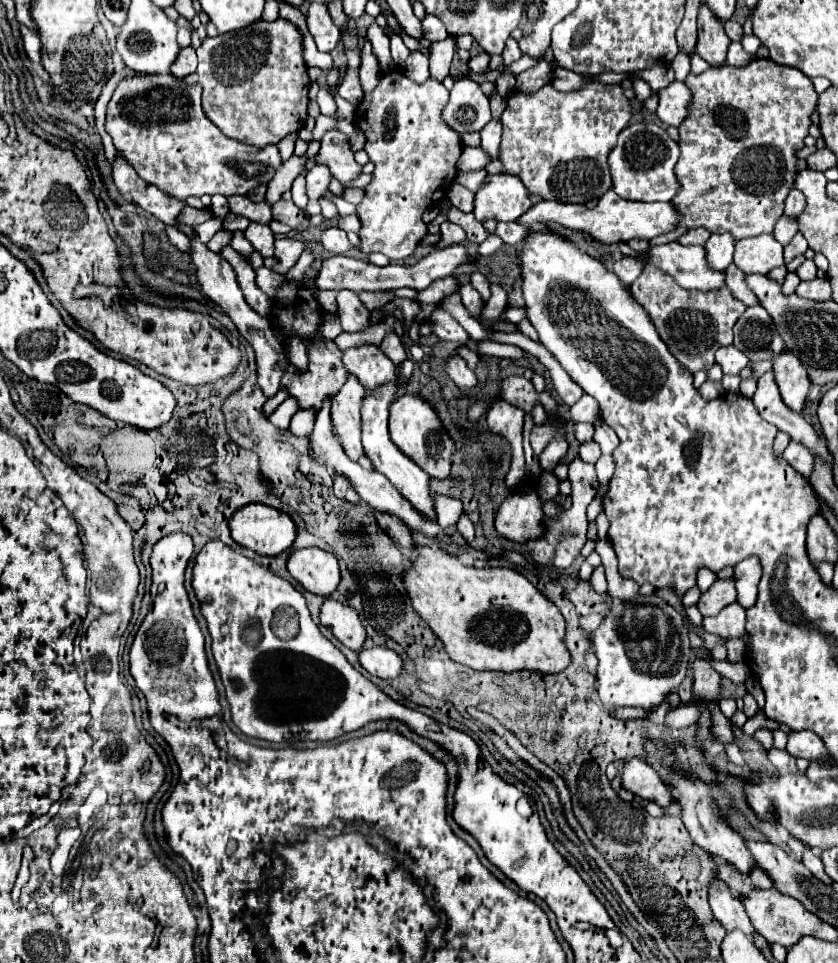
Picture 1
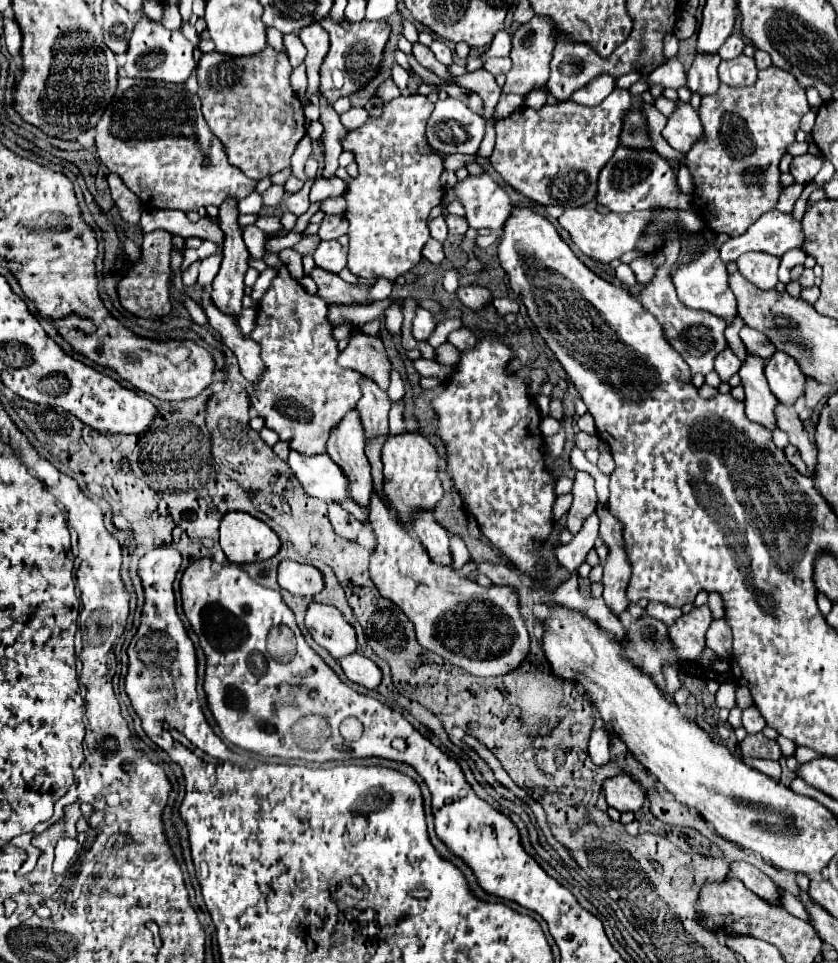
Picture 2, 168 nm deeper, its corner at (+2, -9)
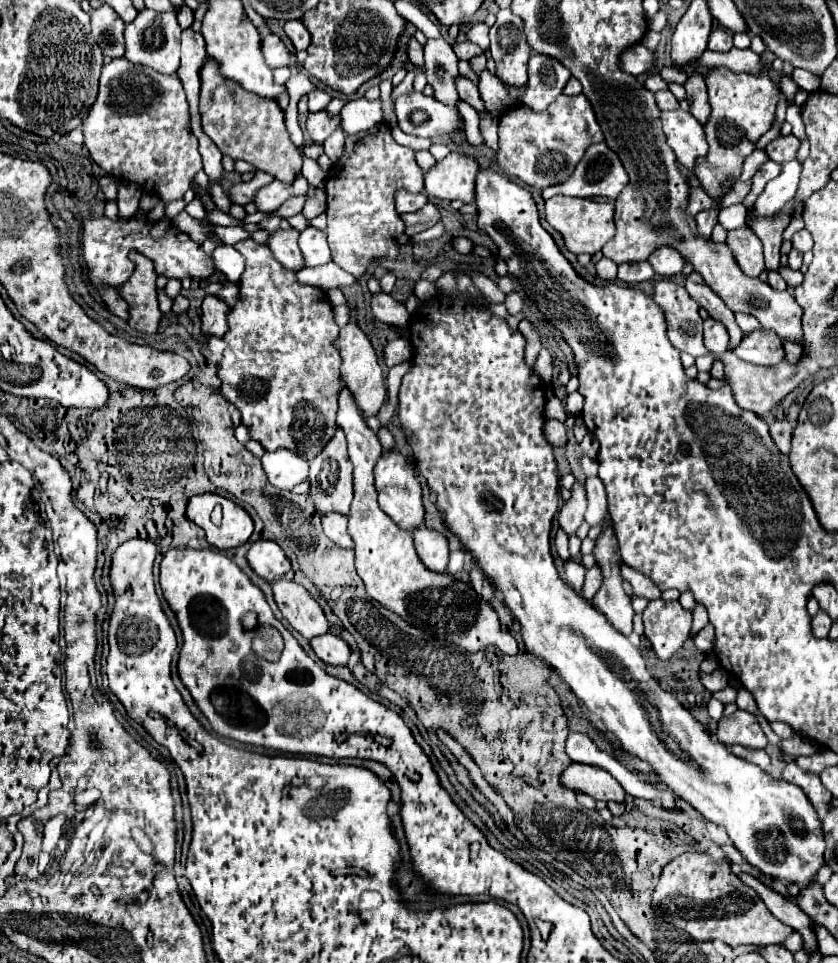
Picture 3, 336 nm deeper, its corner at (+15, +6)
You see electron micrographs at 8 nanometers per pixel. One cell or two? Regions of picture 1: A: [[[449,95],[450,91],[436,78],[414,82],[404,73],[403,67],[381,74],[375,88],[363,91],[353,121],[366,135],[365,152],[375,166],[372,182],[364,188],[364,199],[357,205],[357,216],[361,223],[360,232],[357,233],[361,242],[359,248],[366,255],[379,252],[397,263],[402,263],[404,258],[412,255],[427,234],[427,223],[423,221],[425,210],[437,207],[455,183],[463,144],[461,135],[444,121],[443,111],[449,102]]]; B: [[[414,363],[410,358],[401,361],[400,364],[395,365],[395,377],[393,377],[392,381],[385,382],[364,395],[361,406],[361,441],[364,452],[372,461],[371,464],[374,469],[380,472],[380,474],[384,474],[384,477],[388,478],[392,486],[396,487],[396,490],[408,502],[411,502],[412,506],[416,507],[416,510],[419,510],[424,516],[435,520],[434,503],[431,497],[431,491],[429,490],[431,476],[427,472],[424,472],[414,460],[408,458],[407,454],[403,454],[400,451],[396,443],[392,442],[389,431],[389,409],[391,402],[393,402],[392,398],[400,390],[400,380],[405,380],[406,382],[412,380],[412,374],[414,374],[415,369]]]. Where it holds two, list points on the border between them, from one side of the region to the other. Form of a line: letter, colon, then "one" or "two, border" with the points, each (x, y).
A: one
B: one

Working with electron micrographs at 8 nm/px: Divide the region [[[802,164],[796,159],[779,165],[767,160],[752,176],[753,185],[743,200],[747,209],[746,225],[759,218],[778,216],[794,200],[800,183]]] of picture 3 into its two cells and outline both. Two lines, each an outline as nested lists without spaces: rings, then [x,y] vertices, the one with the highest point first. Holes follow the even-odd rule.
[[[796,159],[782,165],[781,174],[766,184],[763,192],[747,209],[746,225],[759,218],[778,216],[794,200],[800,183],[802,164]]]
[[[767,160],[767,162],[761,165],[759,171],[752,176],[753,185],[751,186],[749,194],[747,194],[746,198],[743,200],[744,206],[753,206],[754,200],[763,192],[766,184],[781,174],[781,169],[782,165],[777,164],[777,162],[773,160]]]

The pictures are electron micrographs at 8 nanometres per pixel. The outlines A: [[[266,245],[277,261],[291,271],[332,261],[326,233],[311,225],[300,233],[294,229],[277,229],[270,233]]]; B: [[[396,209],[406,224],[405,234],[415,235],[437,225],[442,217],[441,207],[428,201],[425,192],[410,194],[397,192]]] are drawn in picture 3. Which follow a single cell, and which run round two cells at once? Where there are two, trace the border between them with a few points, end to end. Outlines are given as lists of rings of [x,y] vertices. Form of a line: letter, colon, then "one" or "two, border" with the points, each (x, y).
A: two, border (299, 233), (297, 235), (297, 244), (306, 266)
B: two, border (428, 201), (416, 211), (401, 214)

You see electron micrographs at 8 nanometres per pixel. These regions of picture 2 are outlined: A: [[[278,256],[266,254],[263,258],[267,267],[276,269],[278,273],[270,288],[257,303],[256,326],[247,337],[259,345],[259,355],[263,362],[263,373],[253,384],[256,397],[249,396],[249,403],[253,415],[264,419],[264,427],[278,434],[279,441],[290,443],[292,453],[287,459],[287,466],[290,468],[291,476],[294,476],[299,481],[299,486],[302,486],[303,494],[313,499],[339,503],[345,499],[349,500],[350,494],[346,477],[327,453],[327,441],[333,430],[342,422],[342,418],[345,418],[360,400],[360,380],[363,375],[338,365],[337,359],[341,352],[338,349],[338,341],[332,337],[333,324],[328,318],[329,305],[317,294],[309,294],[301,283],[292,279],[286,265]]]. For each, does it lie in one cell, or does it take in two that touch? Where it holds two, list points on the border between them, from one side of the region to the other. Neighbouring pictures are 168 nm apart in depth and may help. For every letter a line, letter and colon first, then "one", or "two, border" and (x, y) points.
A: two, border (326, 452), (317, 454), (292, 453)

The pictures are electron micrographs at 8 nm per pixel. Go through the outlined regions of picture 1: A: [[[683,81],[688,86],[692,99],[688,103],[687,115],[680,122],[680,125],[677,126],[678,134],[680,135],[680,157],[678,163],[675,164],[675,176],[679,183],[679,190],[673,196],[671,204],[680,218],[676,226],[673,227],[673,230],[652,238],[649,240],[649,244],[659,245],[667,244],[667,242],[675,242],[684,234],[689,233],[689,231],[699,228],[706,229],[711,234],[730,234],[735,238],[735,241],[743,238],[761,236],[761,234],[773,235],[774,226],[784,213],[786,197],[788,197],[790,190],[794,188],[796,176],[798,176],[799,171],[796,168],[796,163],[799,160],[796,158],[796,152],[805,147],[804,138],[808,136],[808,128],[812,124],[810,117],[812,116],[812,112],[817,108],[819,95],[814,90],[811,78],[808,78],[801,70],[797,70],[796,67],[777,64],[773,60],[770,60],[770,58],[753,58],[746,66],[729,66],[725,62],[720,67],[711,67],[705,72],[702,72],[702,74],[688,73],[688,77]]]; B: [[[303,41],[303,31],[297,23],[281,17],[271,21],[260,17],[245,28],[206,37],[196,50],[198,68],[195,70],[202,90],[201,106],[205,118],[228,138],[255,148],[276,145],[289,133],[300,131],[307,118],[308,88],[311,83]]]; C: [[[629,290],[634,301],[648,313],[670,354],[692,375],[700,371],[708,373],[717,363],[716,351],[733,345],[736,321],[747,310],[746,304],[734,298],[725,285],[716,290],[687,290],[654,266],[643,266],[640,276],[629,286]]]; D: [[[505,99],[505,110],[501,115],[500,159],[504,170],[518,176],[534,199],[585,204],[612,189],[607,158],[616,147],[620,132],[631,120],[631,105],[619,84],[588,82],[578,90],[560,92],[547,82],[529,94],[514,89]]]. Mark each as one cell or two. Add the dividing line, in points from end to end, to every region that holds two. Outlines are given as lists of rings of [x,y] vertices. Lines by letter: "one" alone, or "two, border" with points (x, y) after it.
A: one
B: one
C: one
D: one

